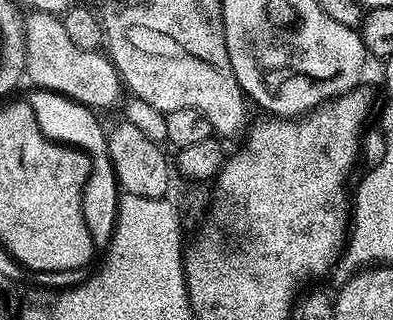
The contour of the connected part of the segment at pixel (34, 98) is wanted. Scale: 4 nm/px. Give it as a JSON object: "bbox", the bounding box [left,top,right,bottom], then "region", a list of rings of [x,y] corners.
{"bbox":[26,89,122,251],"region":[[[49,89],[31,90],[32,94],[26,97],[28,105],[38,119],[38,127],[54,141],[80,149],[92,161],[92,170],[86,179],[86,187],[82,191],[82,219],[86,219],[86,231],[90,231],[92,248],[103,251],[108,248],[110,239],[114,235],[118,203],[122,190],[116,183],[116,172],[108,154],[108,138],[106,129],[100,126],[95,112],[87,105],[80,105],[77,101],[62,96],[61,93],[51,93]]]}

